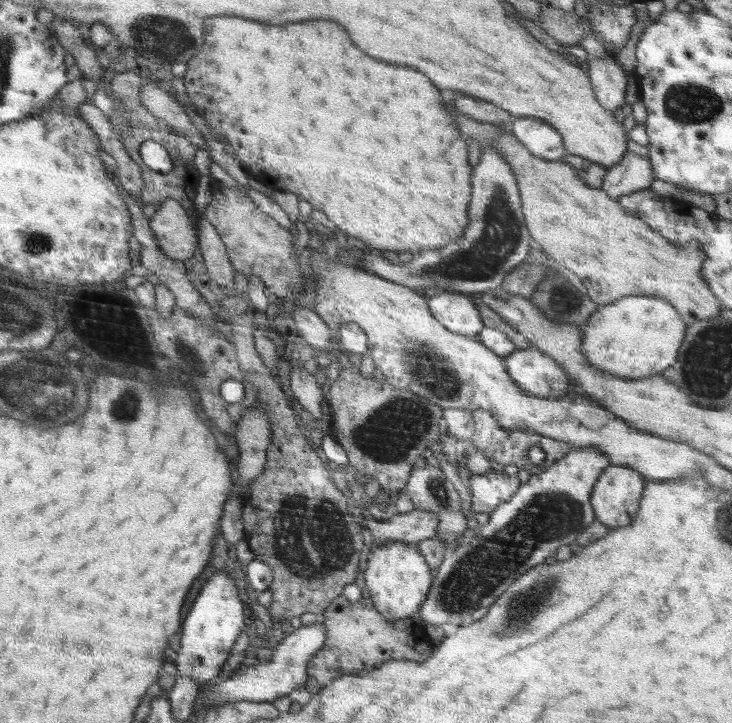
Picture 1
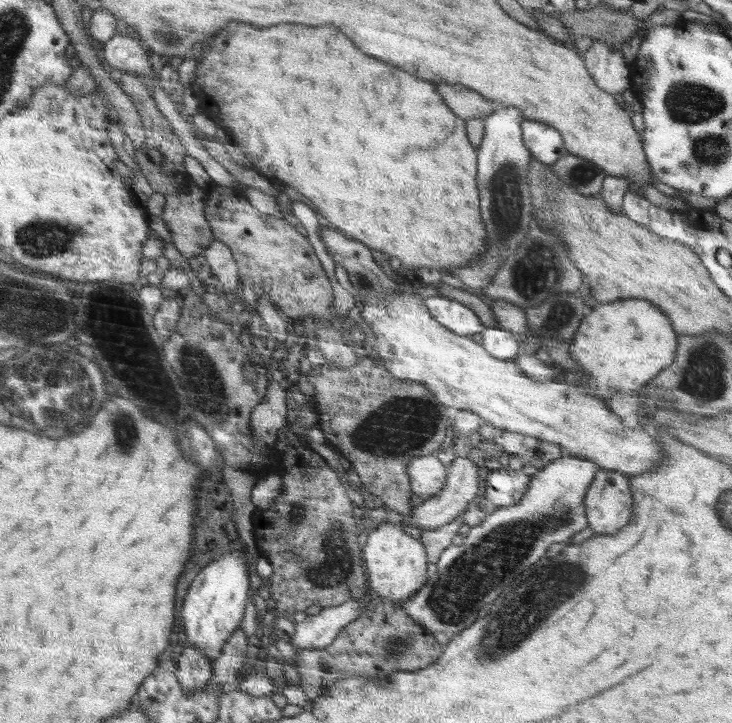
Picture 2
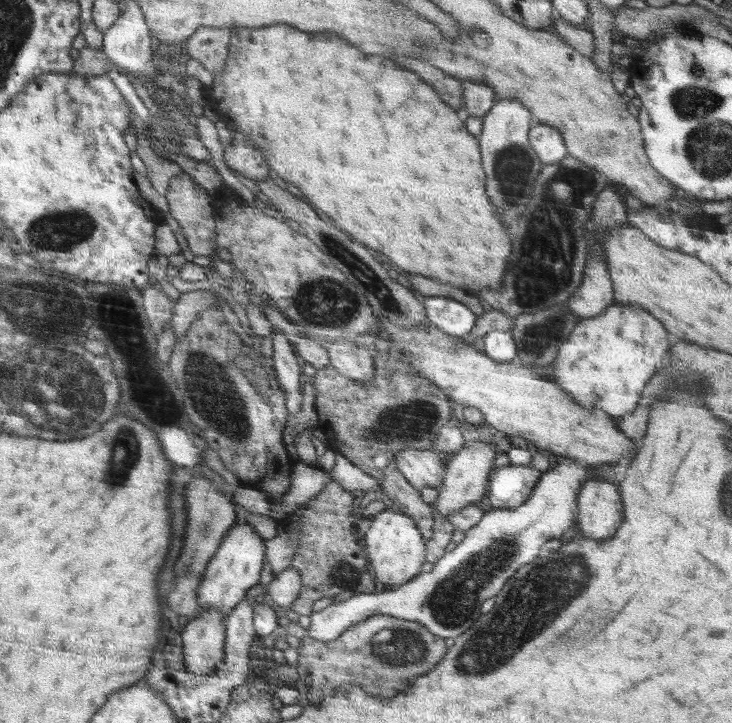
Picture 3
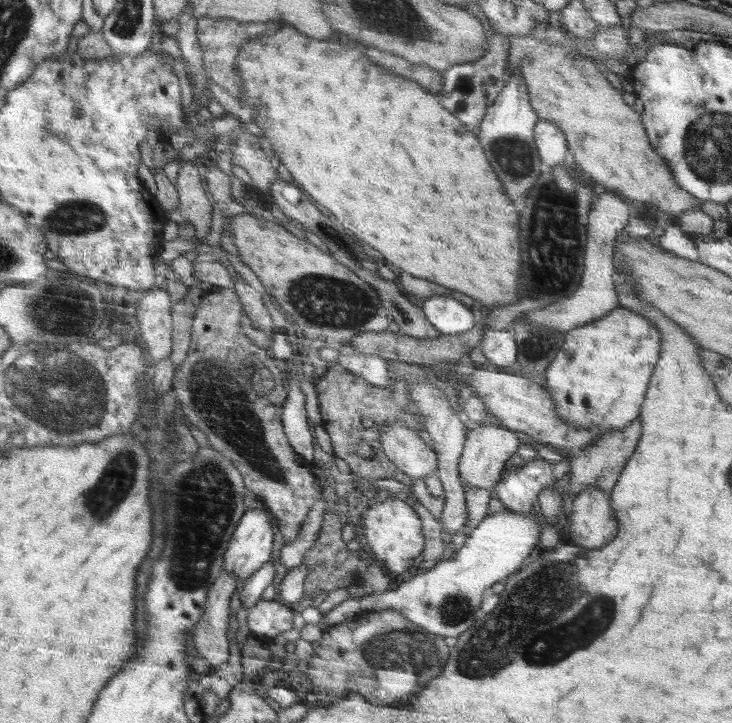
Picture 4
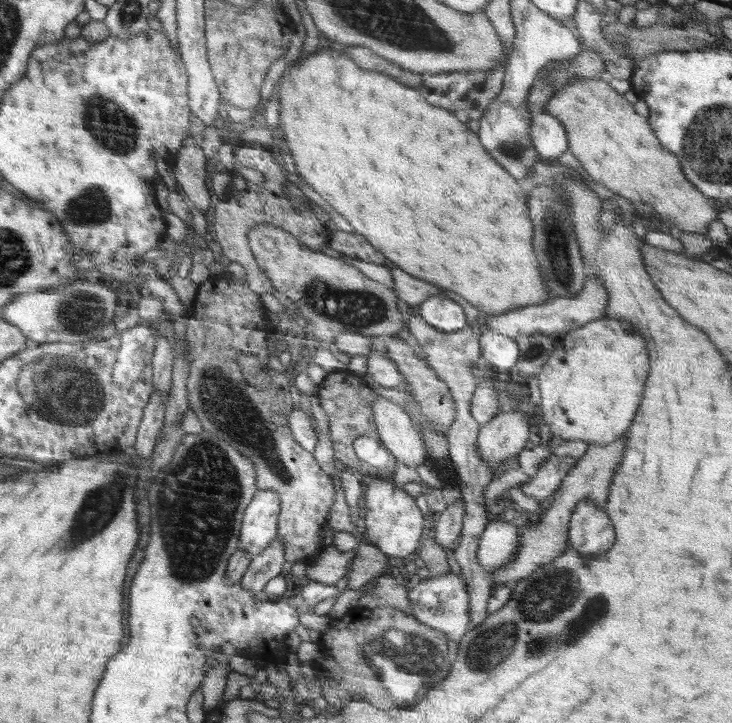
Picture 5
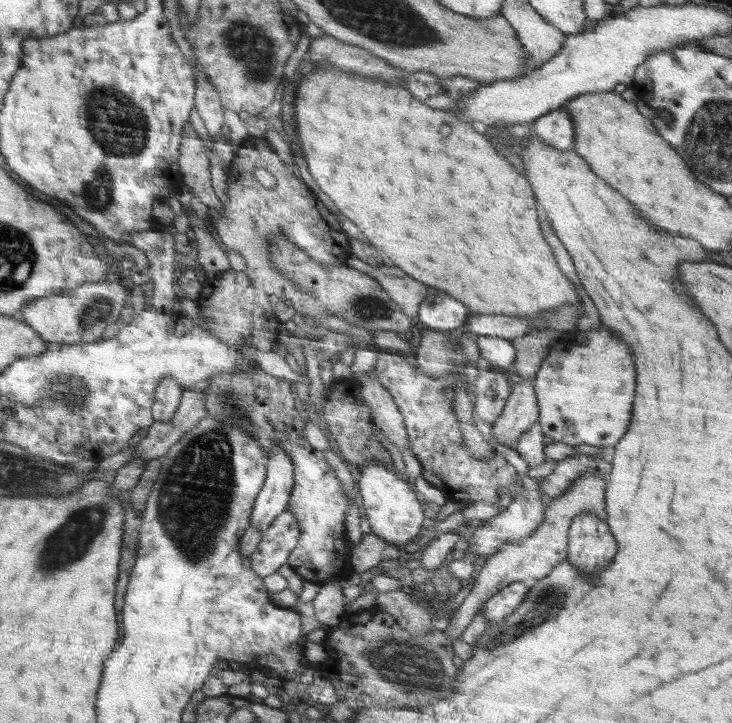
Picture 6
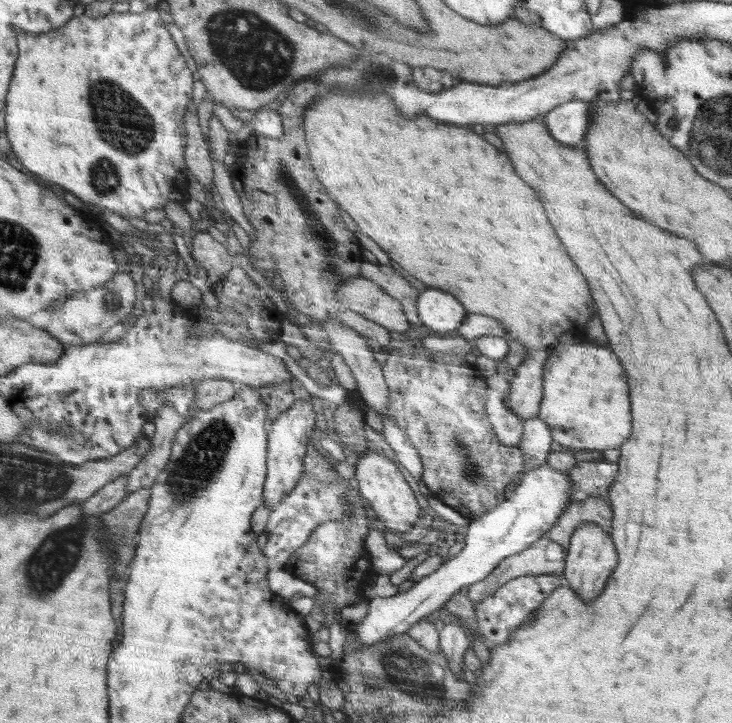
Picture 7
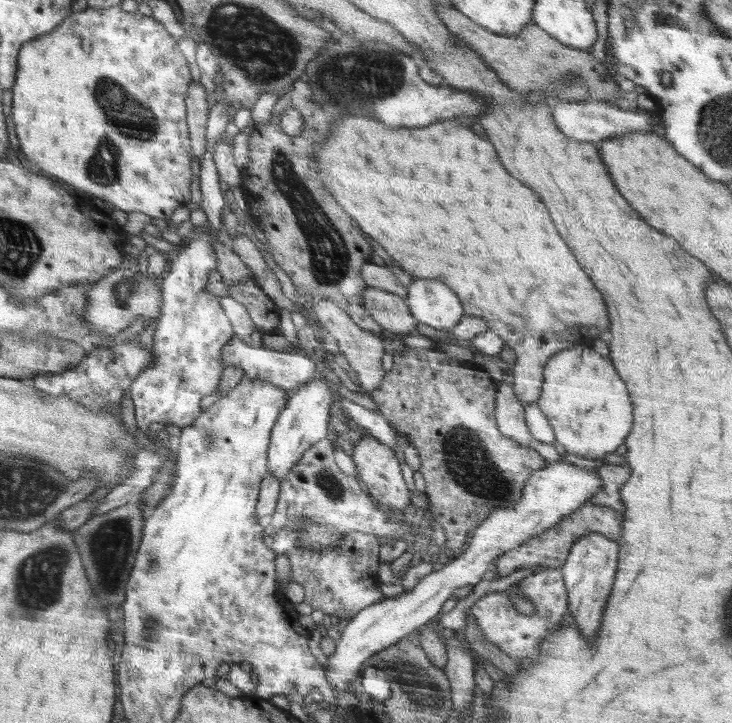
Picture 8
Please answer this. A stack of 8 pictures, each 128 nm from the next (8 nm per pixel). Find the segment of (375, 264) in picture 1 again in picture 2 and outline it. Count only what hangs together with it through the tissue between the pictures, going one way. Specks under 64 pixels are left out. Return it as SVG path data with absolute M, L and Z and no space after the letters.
M500 106L494 113L483 119L485 122L485 136L478 145L478 188L482 188L482 216L486 216L486 232L488 240L492 238L492 244L488 244L486 260L480 266L470 266L462 270L452 270L453 276L464 282L466 290L484 290L486 285L493 282L502 263L508 256L514 255L514 251L520 247L520 242L526 238L530 210L533 205L533 194L530 194L530 164L534 158L525 144L524 139L524 113L516 107Z

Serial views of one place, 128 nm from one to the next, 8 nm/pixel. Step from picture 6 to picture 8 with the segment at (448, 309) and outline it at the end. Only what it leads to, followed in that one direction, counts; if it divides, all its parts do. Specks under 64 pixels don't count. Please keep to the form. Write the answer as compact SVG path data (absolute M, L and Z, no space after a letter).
M438 280L407 281L410 312L418 322L436 329L450 330L461 322L464 312L458 296Z

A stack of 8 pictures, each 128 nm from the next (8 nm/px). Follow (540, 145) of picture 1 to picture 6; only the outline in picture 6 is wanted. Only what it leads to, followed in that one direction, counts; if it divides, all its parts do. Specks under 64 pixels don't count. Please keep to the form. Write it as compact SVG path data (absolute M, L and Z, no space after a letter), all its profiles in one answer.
M564 107L550 111L548 115L541 116L530 125L540 139L558 150L570 150L576 142L576 125Z

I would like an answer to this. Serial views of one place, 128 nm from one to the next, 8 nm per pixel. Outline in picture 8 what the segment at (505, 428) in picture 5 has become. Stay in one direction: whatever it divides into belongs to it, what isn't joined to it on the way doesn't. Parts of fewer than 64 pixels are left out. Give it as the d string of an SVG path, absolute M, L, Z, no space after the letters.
M344 116L344 120L334 120L330 122L330 136L326 136L324 142L318 142L317 145L318 162L322 165L322 183L332 196L335 196L337 203L341 205L346 212L350 213L353 220L358 222L360 228L366 228L370 236L404 268L406 272L422 278L436 278L442 280L444 284L450 284L458 296L462 296L462 304L466 304L466 316L478 316L482 318L490 331L494 331L504 340L504 345L510 346L516 352L516 362L513 367L513 391L522 403L522 406L528 403L536 403L541 396L542 386L544 386L544 366L552 358L552 354L583 344L588 340L600 339L600 336L610 328L610 316L606 310L606 302L602 294L592 286L588 276L582 272L580 264L572 256L570 248L564 244L560 234L556 232L546 206L540 202L540 196L526 188L522 182L512 178L502 164L498 162L498 156L488 140L482 140L478 134L470 132L468 127L455 119L438 121L438 124L430 124L424 128L386 128L376 120L362 118L362 116Z

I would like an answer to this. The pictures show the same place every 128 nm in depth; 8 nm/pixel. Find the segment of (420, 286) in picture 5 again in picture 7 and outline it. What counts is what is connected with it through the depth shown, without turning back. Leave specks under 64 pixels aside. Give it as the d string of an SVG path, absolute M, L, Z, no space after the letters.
M364 261L361 264L360 275L381 285L388 295L400 301L402 311L406 312L406 316L414 326L419 327L423 325L419 319L416 306L420 292L403 275L400 275L400 273L397 273L390 267L368 261Z

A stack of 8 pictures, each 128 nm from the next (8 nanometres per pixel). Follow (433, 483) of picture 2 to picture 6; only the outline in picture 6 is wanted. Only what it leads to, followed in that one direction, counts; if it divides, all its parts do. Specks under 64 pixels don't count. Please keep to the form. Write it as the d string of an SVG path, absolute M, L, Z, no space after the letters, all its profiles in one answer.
M366 371L356 378L358 384L362 384L362 396L366 404L373 409L374 424L378 430L399 450L409 448L409 439L404 427L404 418L394 402L392 395L380 384L374 371Z

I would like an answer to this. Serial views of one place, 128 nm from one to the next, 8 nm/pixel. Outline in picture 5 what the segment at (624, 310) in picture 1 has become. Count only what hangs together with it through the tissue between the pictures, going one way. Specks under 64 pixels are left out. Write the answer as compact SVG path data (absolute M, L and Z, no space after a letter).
M602 316L566 333L562 337L562 346L564 358L558 358L558 348L551 351L551 355L536 376L541 394L539 408L542 410L543 424L548 426L554 437L564 441L581 440L588 444L614 443L630 429L642 398L642 388L648 376L646 342L624 320L610 320Z

